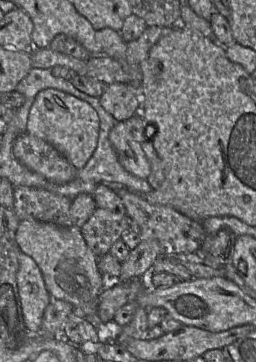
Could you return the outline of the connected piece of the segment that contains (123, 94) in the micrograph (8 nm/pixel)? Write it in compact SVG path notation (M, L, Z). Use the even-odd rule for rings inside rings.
M130 84L107 85L99 102L116 122L125 122L140 113L141 110L140 91Z

